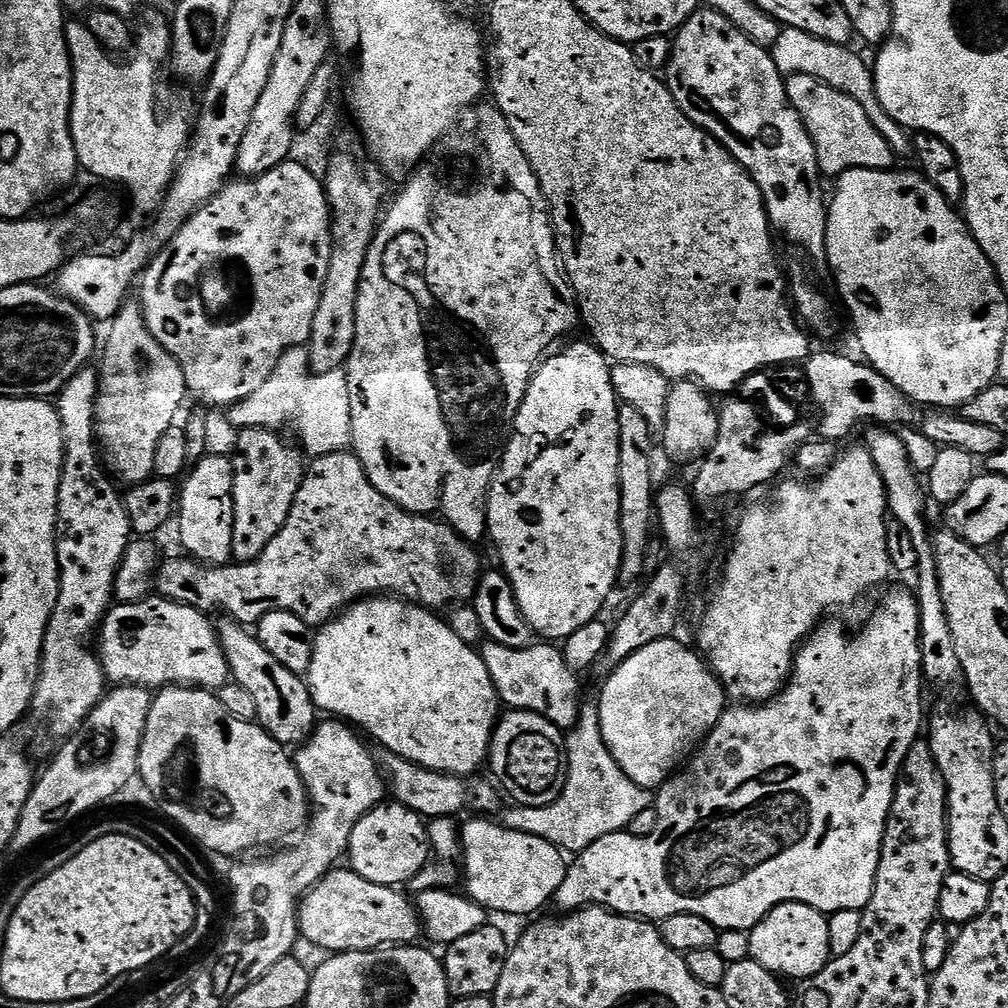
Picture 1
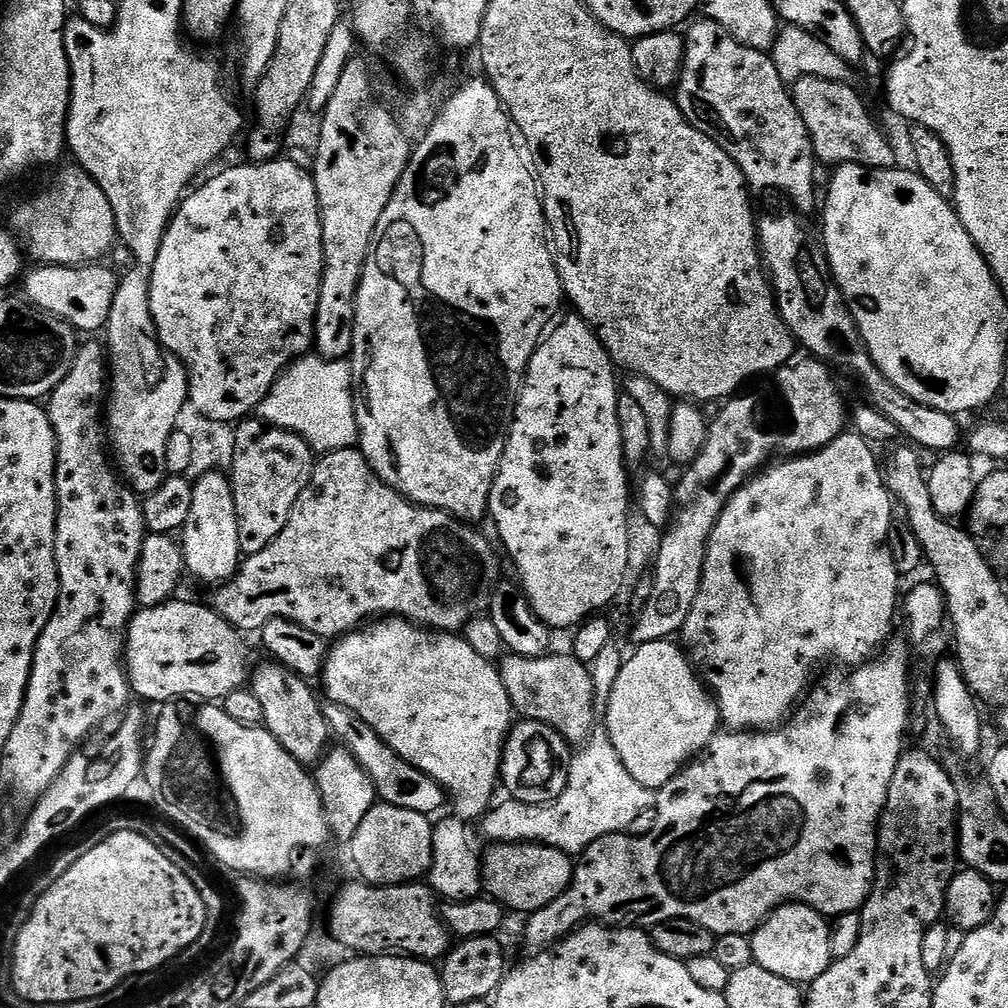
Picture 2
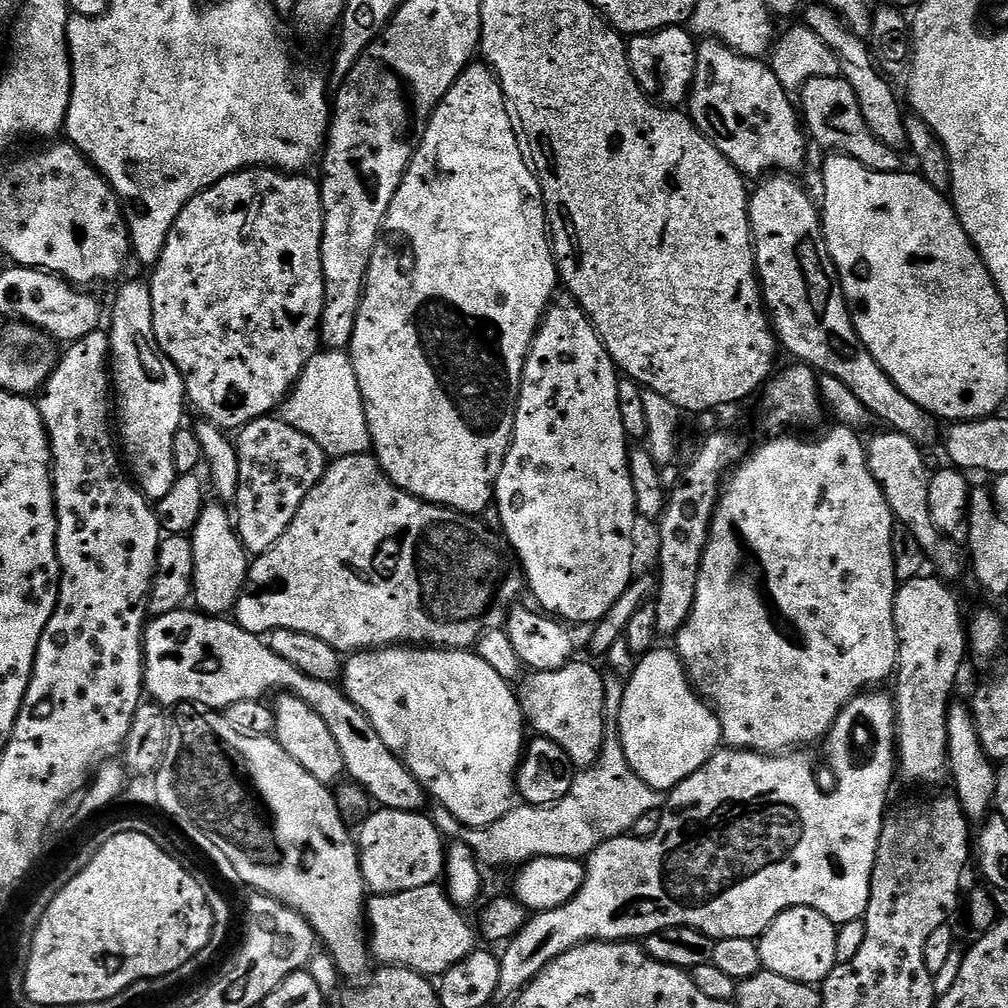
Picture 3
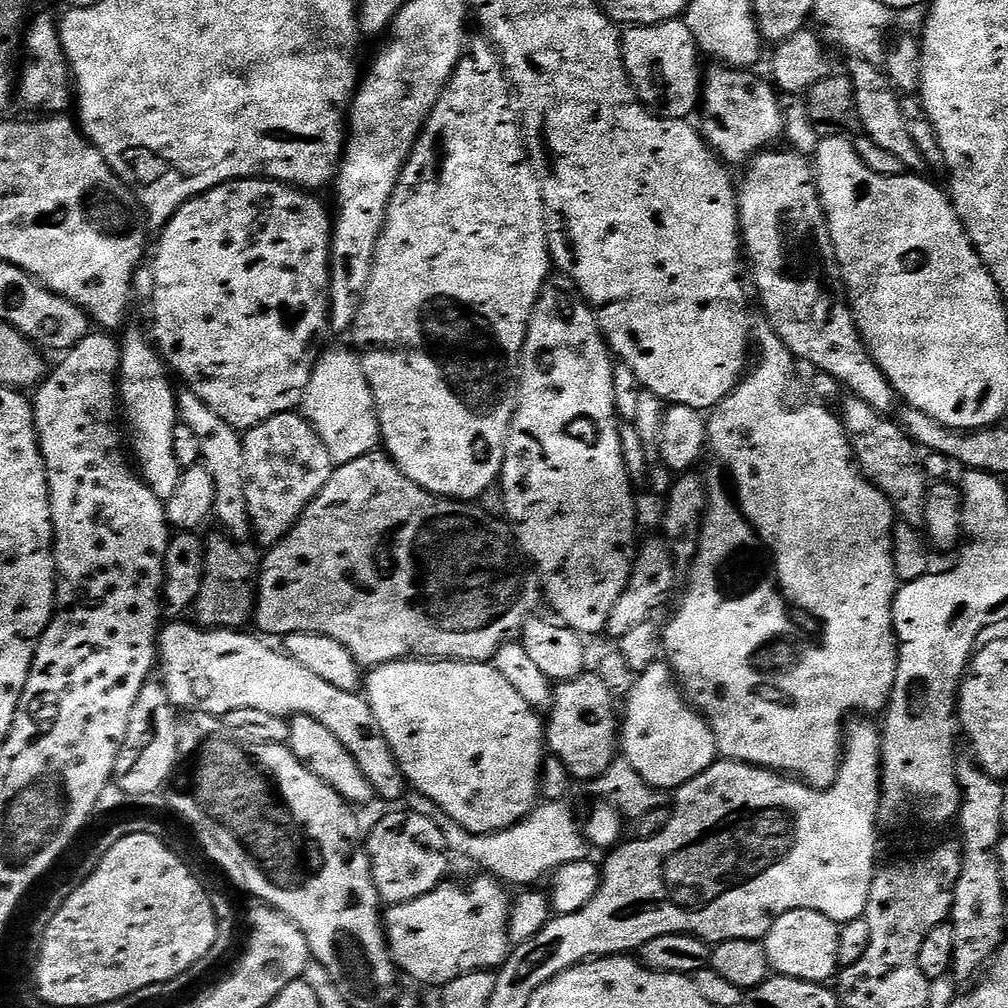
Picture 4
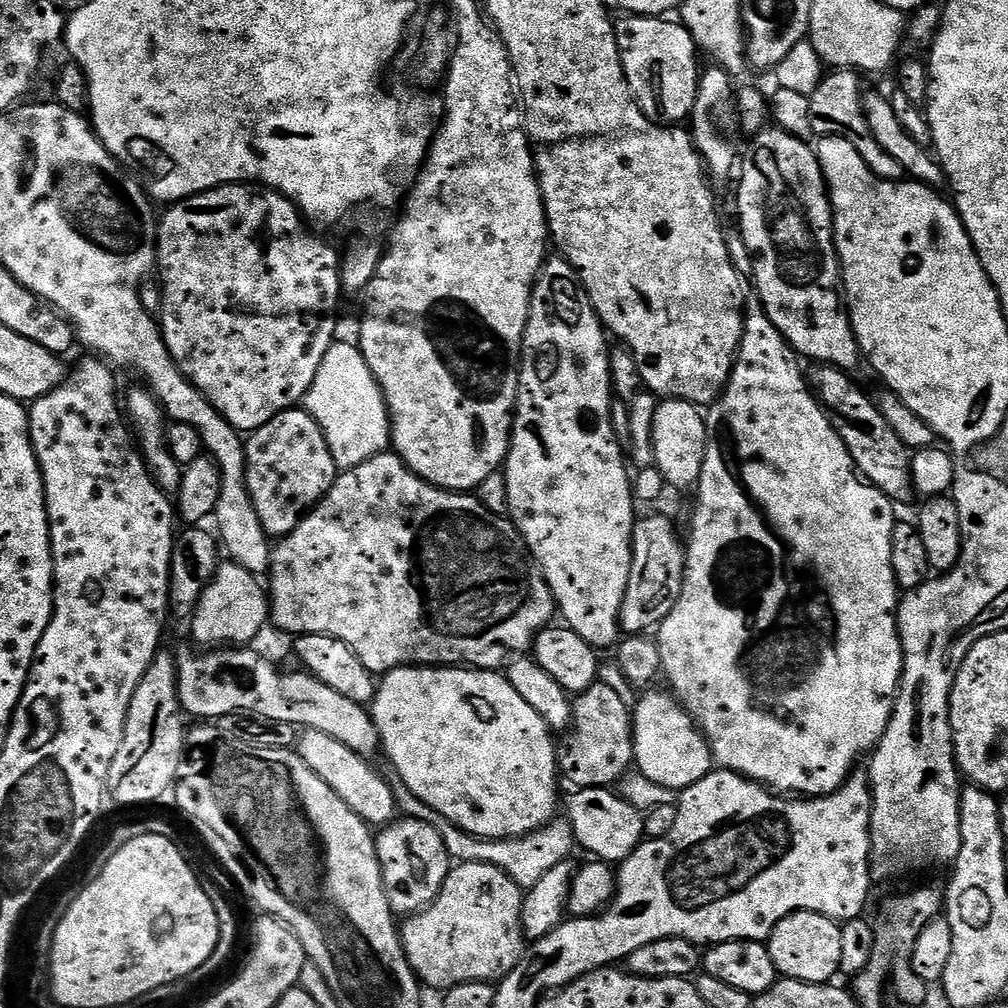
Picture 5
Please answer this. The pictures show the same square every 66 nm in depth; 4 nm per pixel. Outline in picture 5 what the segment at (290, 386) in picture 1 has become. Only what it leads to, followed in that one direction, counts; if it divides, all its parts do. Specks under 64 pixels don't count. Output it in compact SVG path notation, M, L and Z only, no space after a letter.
M333 342L330 350L326 350L326 358L322 358L322 366L318 366L318 374L314 374L314 382L308 393L304 395L303 407L318 422L322 434L332 451L337 469L353 468L379 452L389 451L392 443L392 420L388 416L388 404L384 400L382 390L370 370L366 366L366 358L360 353L355 343L340 344Z

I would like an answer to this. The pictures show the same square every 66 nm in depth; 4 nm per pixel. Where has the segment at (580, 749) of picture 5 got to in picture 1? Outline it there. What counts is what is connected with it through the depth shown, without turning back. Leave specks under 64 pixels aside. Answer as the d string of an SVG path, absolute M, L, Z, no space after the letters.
M488 640L479 645L478 651L490 670L501 705L518 711L532 711L548 719L561 730L573 728L580 714L581 677L566 666L563 651L552 642L533 642L528 648L511 648Z

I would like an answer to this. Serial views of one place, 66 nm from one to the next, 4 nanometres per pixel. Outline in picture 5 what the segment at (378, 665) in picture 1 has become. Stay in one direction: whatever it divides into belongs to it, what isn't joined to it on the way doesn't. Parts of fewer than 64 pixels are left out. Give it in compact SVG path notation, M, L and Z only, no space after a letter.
M401 666L395 668L392 672L383 673L382 679L379 681L376 690L376 699L370 705L372 713L372 721L376 724L376 729L380 735L380 743L382 745L383 755L388 755L390 763L396 767L396 772L400 775L400 780L424 803L423 807L427 810L438 810L438 814L442 814L442 818L450 818L450 822L454 822L454 826L458 826L462 831L469 832L471 836L481 836L483 840L511 840L514 836L527 836L533 832L541 831L548 827L553 820L557 819L556 803L561 803L560 792L556 789L556 780L558 784L558 744L554 739L554 733L549 728L548 723L538 714L538 710L532 707L522 699L522 694L518 694L518 690L514 690L514 686L510 686L507 675L501 674L496 670L481 670L479 668L469 668L467 666Z

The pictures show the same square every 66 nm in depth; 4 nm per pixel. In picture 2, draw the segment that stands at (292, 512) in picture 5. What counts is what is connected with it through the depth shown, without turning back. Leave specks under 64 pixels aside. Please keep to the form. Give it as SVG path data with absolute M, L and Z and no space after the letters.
M245 418L235 425L234 454L230 469L234 506L238 514L238 546L245 557L258 554L282 534L286 522L290 522L290 510L298 502L298 494L306 490L316 468L317 453L304 441L297 432L285 428L274 428L259 418Z

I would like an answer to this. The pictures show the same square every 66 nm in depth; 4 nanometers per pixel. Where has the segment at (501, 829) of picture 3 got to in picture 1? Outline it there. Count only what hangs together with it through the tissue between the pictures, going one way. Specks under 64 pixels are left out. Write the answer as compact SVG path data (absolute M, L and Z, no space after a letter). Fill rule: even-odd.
M585 699L581 703L576 725L567 729L564 750L568 772L560 796L550 805L524 808L523 812L519 807L510 807L512 809L502 816L504 827L515 832L523 828L523 831L550 842L565 853L575 854L586 850L586 846L598 842L598 838L606 834L623 833L630 822L634 822L636 815L653 807L653 793L634 783L624 773L622 766L618 766L614 754L610 754L602 738L599 699ZM520 813L524 814L524 824L520 824Z

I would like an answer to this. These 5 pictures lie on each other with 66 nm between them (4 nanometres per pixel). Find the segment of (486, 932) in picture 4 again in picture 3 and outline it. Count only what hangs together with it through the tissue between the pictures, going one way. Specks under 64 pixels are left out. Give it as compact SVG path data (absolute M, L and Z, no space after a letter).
M439 883L430 886L418 886L418 890L406 890L402 894L394 894L393 896L373 895L366 904L366 928L370 933L370 952L373 957L380 959L379 963L384 966L395 966L398 968L409 968L419 974L419 976L427 976L429 978L439 978L443 976L446 970L450 970L450 966L454 966L458 962L462 962L467 956L477 951L476 936L478 940L478 932L472 929L472 924L467 920L465 913L461 909L452 904L451 898L447 891Z

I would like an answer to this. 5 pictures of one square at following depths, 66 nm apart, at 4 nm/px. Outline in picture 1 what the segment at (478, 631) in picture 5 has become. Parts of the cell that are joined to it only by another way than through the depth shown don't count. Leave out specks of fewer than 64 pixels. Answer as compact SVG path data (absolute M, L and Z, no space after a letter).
M345 450L317 456L307 465L286 526L282 526L274 542L256 560L209 566L183 555L165 559L156 569L154 588L165 600L189 604L205 614L221 608L225 617L245 626L259 624L271 612L289 612L302 618L302 622L323 626L336 619L348 605L377 593L395 594L429 610L448 610L471 601L482 575L480 556L472 548L475 547L443 519L418 516L378 494L356 453Z

